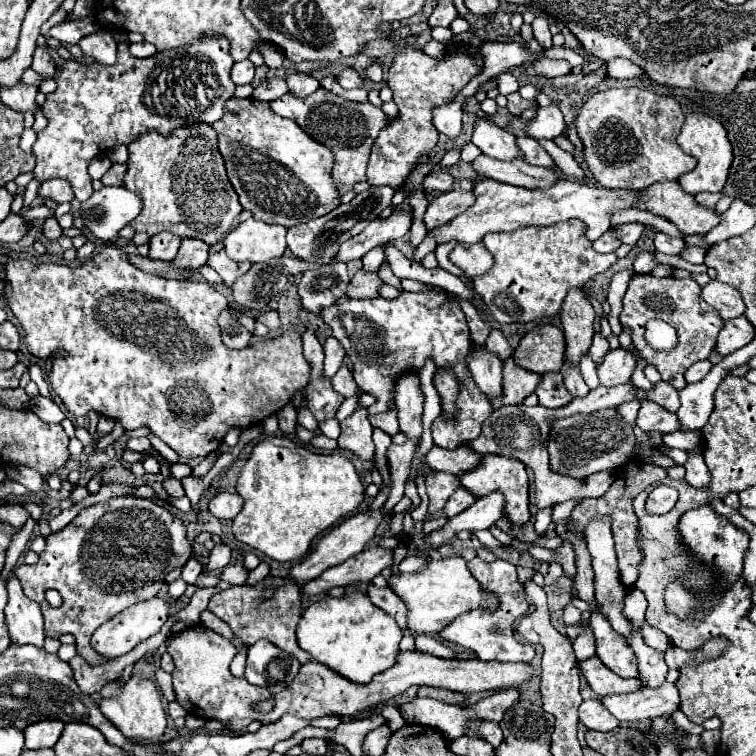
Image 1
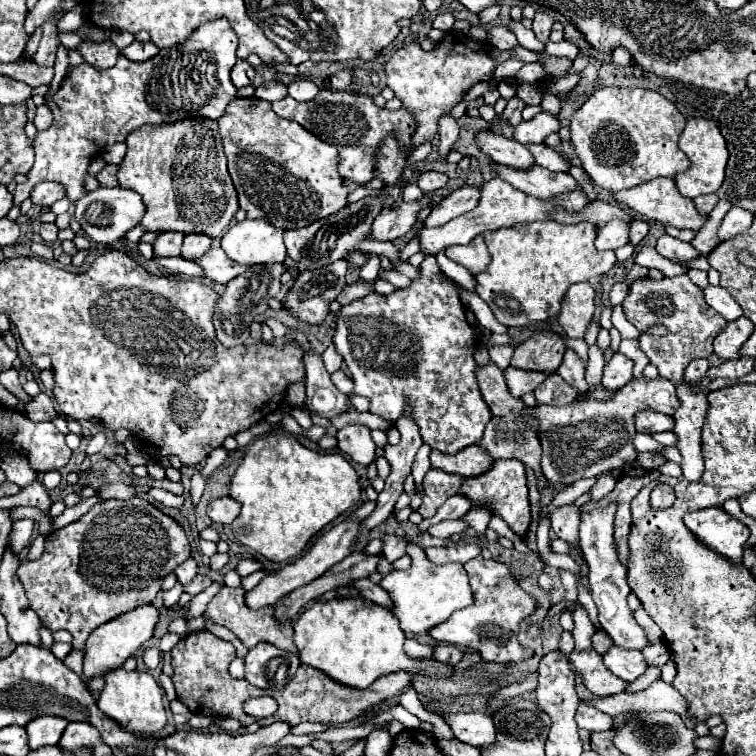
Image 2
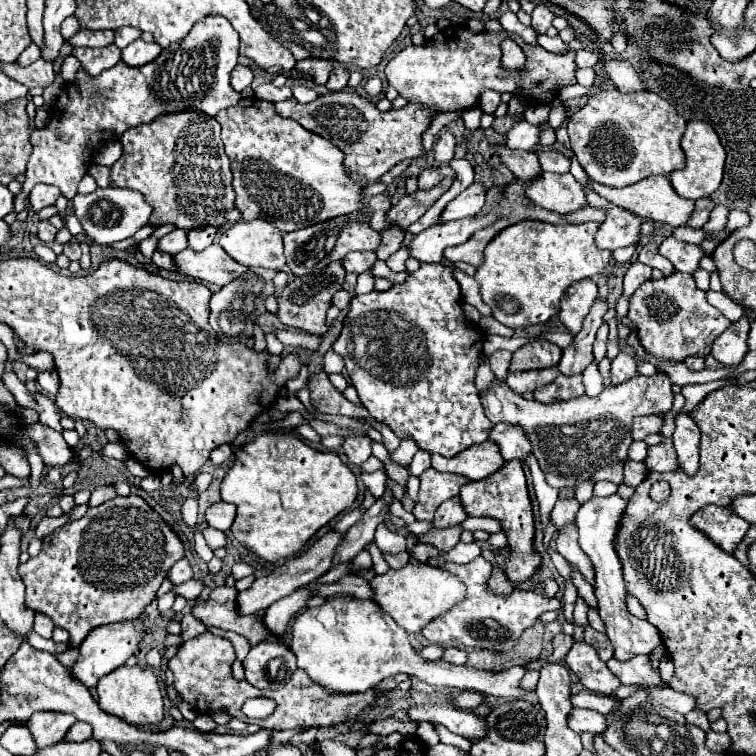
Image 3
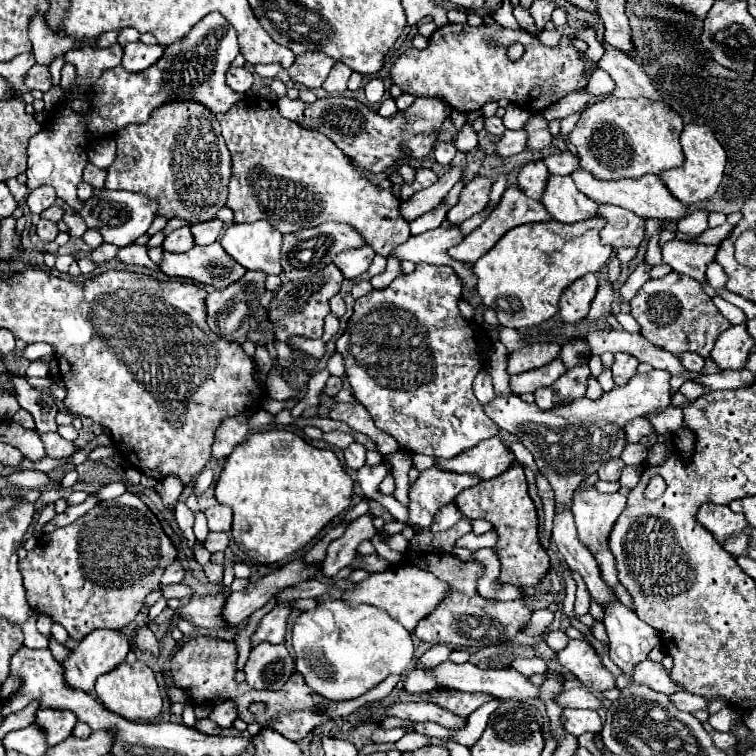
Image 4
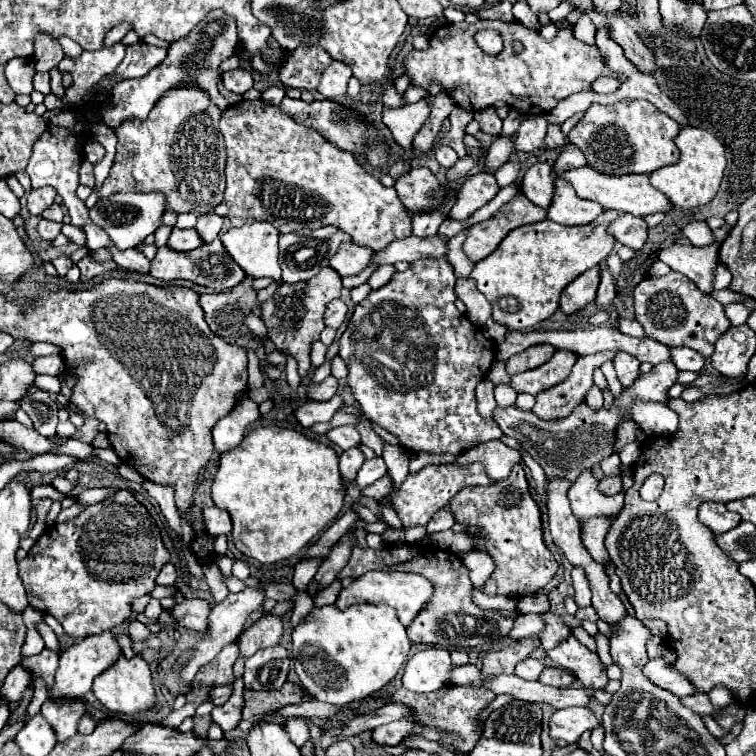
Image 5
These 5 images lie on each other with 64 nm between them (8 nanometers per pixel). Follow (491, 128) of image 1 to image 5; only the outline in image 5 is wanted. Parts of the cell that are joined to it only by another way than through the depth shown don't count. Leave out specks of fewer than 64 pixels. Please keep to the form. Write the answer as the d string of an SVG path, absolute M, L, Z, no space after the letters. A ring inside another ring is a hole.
M546 162L534 164L522 180L522 194L536 206L548 208L552 204L552 170Z

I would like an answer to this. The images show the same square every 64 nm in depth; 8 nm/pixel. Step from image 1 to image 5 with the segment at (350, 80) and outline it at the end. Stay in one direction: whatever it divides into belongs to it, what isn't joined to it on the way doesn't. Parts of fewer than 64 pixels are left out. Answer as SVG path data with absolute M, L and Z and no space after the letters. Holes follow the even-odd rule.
M332 62L324 74L322 74L322 80L316 88L316 92L326 98L326 100L334 100L336 96L342 96L346 94L346 86L348 86L348 80L350 80L352 72L348 70L348 66L344 62Z

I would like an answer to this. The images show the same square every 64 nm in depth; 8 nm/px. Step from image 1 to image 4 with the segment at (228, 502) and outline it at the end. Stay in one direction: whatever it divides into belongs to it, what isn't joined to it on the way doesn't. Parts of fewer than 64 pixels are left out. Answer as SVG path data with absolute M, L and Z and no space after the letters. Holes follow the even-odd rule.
M216 504L216 506L208 508L204 514L208 518L210 532L230 532L230 526L232 526L232 510L228 506Z

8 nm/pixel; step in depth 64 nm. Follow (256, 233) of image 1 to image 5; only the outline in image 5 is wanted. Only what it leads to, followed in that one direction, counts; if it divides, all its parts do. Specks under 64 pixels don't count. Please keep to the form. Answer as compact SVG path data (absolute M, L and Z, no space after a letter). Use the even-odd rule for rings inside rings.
M252 222L230 228L220 240L246 276L280 280L278 230L272 224Z

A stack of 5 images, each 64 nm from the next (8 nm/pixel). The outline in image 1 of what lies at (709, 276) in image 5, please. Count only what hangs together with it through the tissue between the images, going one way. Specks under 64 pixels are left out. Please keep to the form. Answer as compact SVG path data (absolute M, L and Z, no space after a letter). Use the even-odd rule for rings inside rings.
M662 232L656 234L654 246L656 246L656 252L662 252L662 254L678 254L680 256L686 250L686 242L682 238L672 238Z

